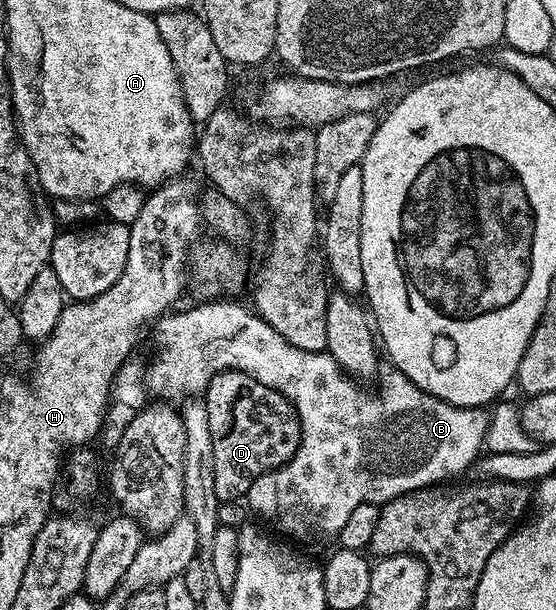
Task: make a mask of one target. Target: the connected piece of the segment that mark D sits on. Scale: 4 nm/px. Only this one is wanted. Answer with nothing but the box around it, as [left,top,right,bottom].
[204,369,302,502]

